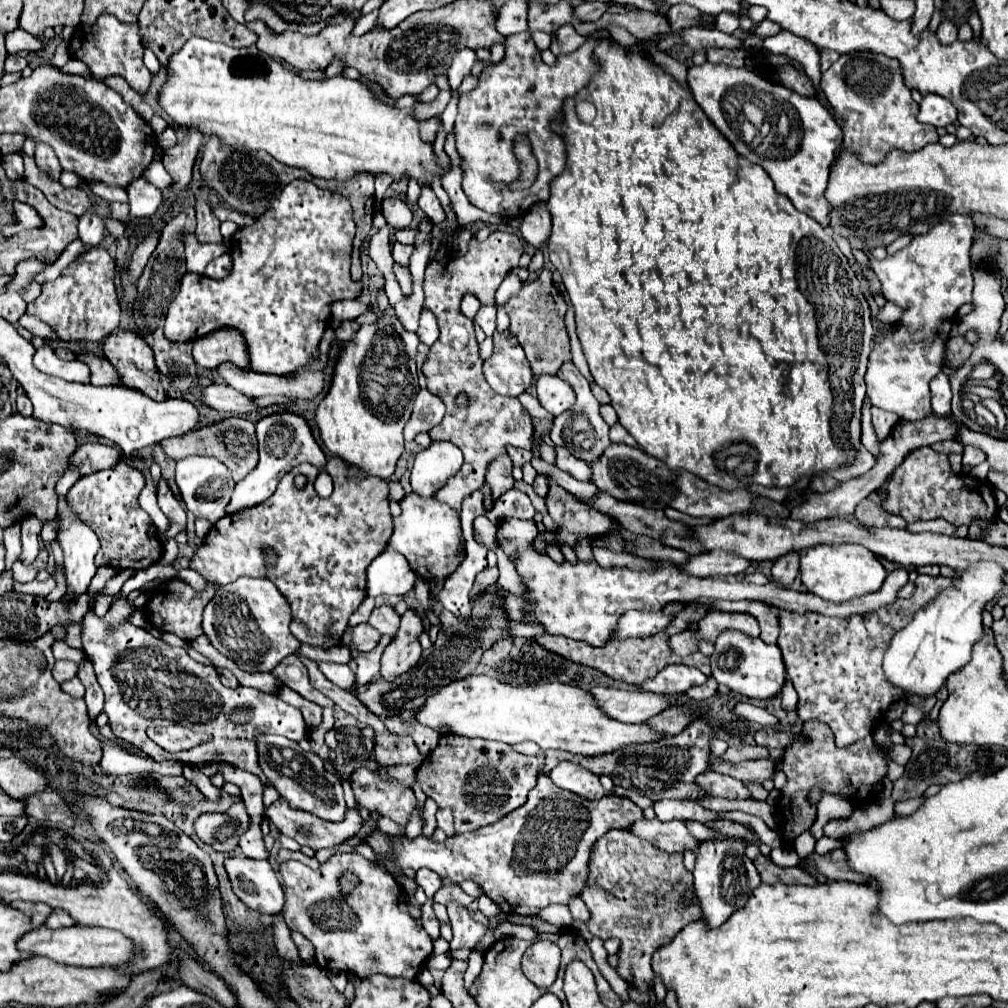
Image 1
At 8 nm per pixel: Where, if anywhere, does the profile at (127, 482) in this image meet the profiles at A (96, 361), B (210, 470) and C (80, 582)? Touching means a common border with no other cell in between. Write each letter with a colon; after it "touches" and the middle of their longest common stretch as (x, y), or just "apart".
A: apart
B: apart
C: touches (88, 527)

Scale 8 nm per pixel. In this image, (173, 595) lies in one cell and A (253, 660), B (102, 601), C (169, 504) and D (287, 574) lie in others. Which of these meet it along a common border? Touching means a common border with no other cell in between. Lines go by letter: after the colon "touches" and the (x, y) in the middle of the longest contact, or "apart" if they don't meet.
A: touches (203, 611)
B: apart
C: apart
D: touches (212, 585)

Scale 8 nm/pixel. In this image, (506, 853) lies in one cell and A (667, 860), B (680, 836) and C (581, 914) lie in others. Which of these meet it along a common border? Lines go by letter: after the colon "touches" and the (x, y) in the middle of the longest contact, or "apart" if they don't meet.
A: touches (591, 851)
B: touches (634, 822)
C: touches (572, 897)

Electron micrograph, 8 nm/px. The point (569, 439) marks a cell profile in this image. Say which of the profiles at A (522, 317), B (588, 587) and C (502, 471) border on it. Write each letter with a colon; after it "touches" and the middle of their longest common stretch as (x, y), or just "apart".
A: touches (561, 365)
B: apart
C: apart

